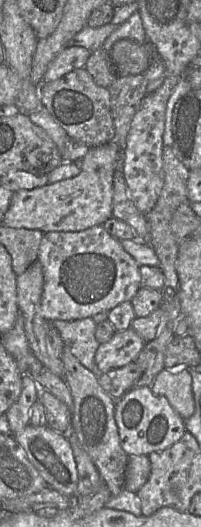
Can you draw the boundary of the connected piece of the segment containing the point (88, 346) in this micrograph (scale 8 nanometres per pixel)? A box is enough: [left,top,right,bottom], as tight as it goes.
[52,317,100,374]

